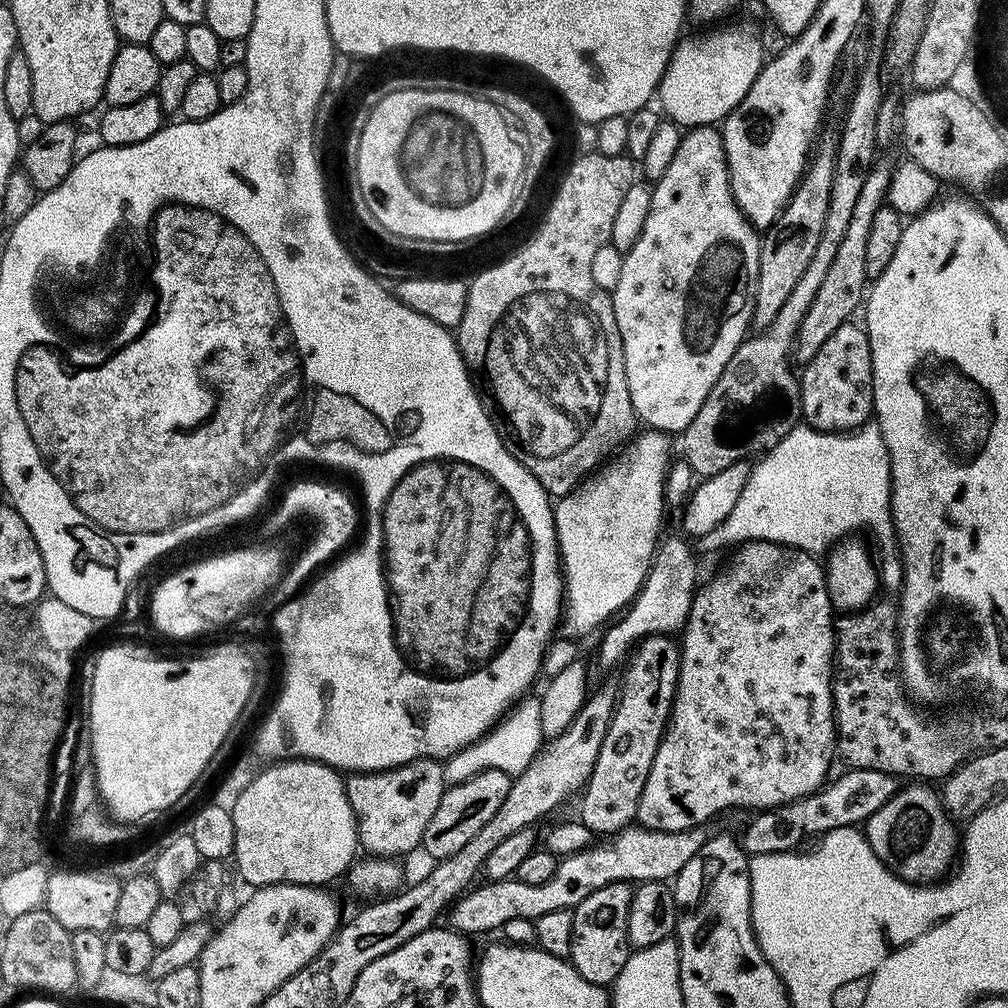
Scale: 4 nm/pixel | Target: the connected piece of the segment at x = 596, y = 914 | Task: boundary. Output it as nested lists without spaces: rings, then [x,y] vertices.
[[[614,882],[594,890],[590,898],[582,898],[580,905],[573,911],[572,950],[570,962],[586,982],[601,986],[615,984],[622,966],[626,966],[630,955],[628,946],[628,915],[634,888],[628,882]]]

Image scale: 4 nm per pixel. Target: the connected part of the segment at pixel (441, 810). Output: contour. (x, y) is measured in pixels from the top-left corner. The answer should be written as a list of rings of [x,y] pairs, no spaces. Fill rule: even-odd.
[[[490,768],[460,784],[451,785],[438,802],[438,810],[434,810],[430,822],[426,822],[423,851],[428,851],[433,856],[431,859],[439,862],[462,850],[462,846],[466,846],[466,842],[470,842],[470,838],[474,838],[474,834],[478,834],[478,830],[482,830],[482,826],[494,818],[494,814],[498,814],[502,802],[506,802],[512,781],[513,777],[502,770]]]

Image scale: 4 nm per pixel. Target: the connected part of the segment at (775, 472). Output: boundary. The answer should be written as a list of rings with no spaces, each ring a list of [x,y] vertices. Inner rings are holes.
[[[869,422],[851,432],[819,432],[816,428],[797,426],[766,453],[755,461],[749,480],[738,497],[734,510],[712,532],[699,537],[699,551],[712,552],[716,544],[739,546],[745,540],[769,540],[785,544],[803,552],[824,554],[833,546],[851,537],[851,532],[869,528],[874,539],[885,552],[884,561],[879,561],[879,575],[883,583],[893,590],[901,587],[904,569],[900,563],[896,527],[892,525],[892,467],[886,442],[875,422]]]

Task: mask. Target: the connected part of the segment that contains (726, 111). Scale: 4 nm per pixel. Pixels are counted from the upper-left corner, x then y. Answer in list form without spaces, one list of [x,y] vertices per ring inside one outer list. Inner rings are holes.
[[[732,23],[701,31],[704,32],[701,36],[693,40],[684,38],[677,43],[658,89],[659,107],[671,123],[681,126],[719,125],[735,110],[738,102],[746,98],[746,90],[754,86],[754,78],[758,78],[766,63],[760,32],[752,24]]]

